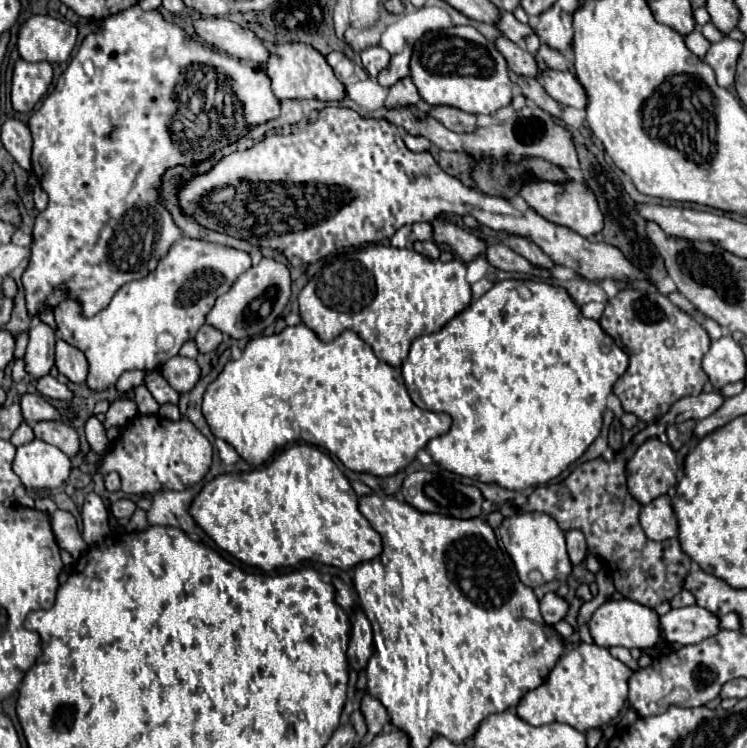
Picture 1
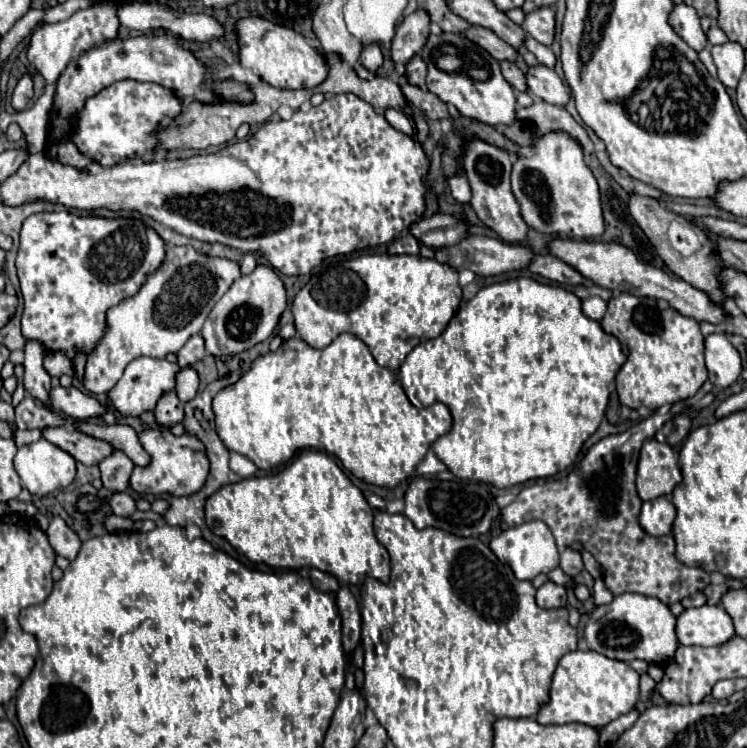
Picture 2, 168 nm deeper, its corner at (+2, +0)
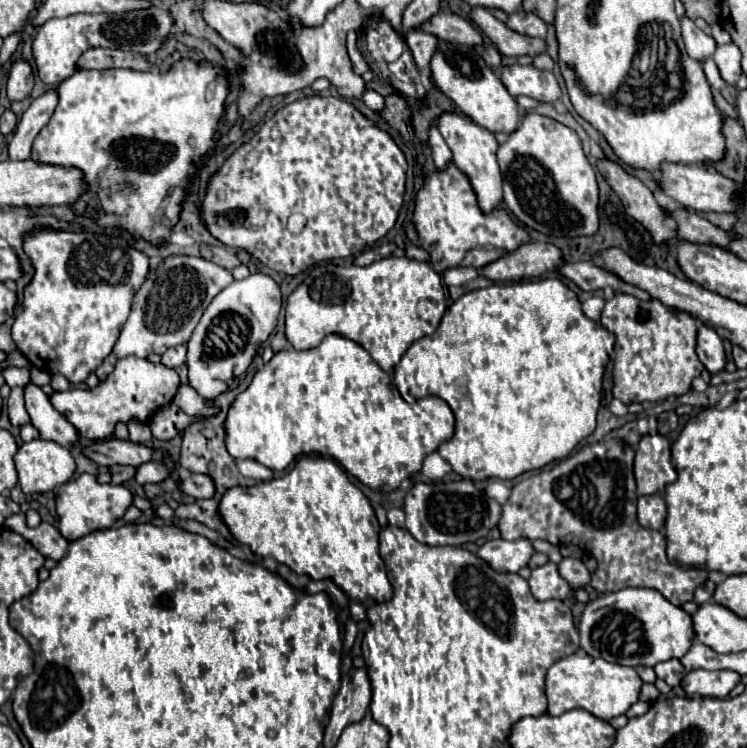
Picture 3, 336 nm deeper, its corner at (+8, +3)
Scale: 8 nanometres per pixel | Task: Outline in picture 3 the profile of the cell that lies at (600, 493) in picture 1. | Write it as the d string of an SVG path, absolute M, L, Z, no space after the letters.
M609 435L603 441L585 445L581 451L569 455L553 469L523 479L513 487L511 497L503 505L503 513L499 519L501 537L503 539L519 539L519 537L547 539L553 545L573 543L597 559L597 571L591 577L591 587L595 591L609 593L627 587L649 587L659 591L669 603L683 605L693 599L693 591L707 579L707 571L699 567L669 565L669 559L665 555L665 535L661 535L659 531L643 529L637 523L633 457L635 457L635 449L631 445L623 445L619 437Z

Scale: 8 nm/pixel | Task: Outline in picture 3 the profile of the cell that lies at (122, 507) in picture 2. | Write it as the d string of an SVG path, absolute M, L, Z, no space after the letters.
M79 475L79 479L69 481L61 487L61 493L57 495L57 515L59 515L59 531L67 541L75 541L91 531L107 529L117 519L123 517L123 513L131 507L133 495L123 485L101 485L93 475Z

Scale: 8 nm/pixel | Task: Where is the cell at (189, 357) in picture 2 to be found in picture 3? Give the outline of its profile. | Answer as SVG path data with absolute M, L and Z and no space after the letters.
M177 345L177 347L171 347L171 349L167 349L167 351L161 355L163 365L173 367L173 369L181 367L181 365L185 363L185 359L187 359L187 345Z

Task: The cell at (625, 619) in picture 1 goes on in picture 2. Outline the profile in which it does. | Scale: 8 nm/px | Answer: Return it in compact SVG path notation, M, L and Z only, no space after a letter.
M625 592L615 596L613 602L597 606L593 610L585 626L585 642L589 650L595 650L613 660L645 660L647 664L667 664L673 660L675 650L679 648L675 624L675 614L661 600Z

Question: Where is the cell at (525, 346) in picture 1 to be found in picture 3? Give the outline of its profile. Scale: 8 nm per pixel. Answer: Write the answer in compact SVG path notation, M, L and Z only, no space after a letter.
M529 279L529 281L519 281L519 283L509 283L509 285L491 285L485 289L475 289L465 293L461 299L457 299L443 315L437 331L429 337L431 341L415 341L407 353L401 357L395 368L393 383L400 395L412 404L421 397L435 395L451 407L455 415L455 433L449 441L441 443L437 453L451 465L451 469L461 475L463 479L471 481L483 481L483 479L515 479L517 475L533 469L541 469L553 461L565 459L575 445L589 437L595 431L595 417L599 411L601 403L601 381L603 381L603 371L605 365L609 363L609 355L615 345L615 335L607 329L603 329L599 323L591 321L589 317L583 315L581 303L577 295L565 287L559 279Z

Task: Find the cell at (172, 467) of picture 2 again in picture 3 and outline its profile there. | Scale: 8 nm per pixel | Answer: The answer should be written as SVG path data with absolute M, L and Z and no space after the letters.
M191 473L187 479L181 479L179 489L195 499L207 499L207 497L213 497L215 493L215 485L211 477L201 475L201 473Z

